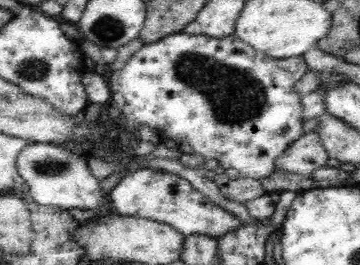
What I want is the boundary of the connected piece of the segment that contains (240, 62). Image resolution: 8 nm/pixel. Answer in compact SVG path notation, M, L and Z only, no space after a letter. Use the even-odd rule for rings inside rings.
M183 31L176 34L165 36L157 39L156 42L150 42L142 45L140 50L134 53L134 56L126 62L126 66L120 72L114 72L110 76L108 84L110 84L111 98L114 98L114 103L118 104L118 109L122 110L126 122L130 126L138 126L138 124L146 124L154 130L158 130L160 136L168 136L178 144L178 150L181 154L199 154L204 159L216 160L222 168L236 168L241 177L252 178L260 181L261 178L269 177L276 173L274 165L276 160L284 153L296 140L300 139L304 133L303 110L301 108L302 95L294 90L294 84L309 71L304 62L303 55L290 58L272 58L270 55L261 53L259 50L246 44L240 40L235 33L228 37L217 40L217 38L209 37L202 33L198 36L190 36Z

